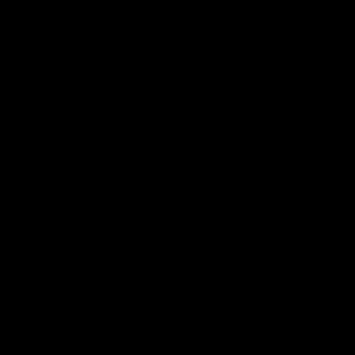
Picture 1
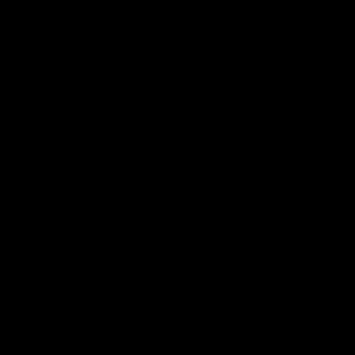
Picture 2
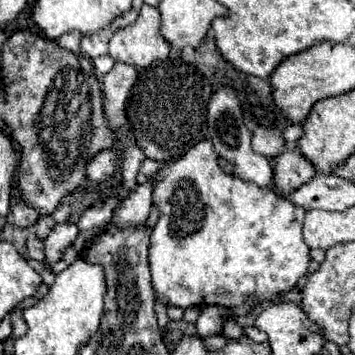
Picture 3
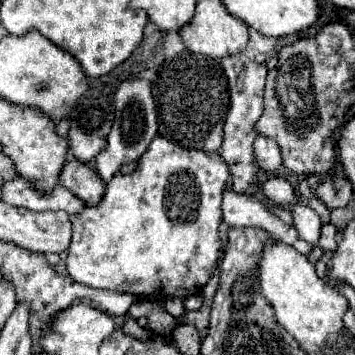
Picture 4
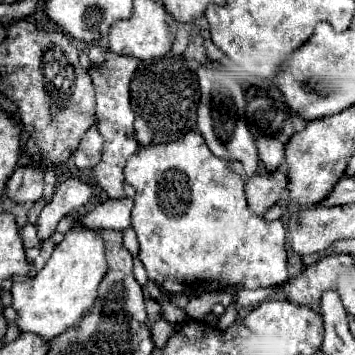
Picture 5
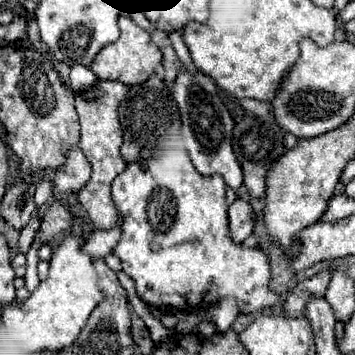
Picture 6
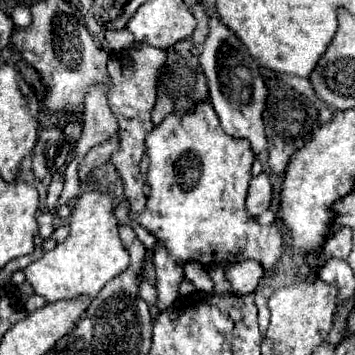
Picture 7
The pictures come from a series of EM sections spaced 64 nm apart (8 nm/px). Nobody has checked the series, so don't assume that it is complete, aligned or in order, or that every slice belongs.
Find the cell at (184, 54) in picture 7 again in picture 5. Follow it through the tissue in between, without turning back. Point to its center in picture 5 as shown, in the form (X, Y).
(165, 92)

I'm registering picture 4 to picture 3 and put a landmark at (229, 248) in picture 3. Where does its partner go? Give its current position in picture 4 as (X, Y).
(139, 246)

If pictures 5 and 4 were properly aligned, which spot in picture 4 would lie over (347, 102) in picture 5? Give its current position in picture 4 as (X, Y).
(7, 102)

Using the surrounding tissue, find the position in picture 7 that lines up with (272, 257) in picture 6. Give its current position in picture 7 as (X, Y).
(294, 228)

